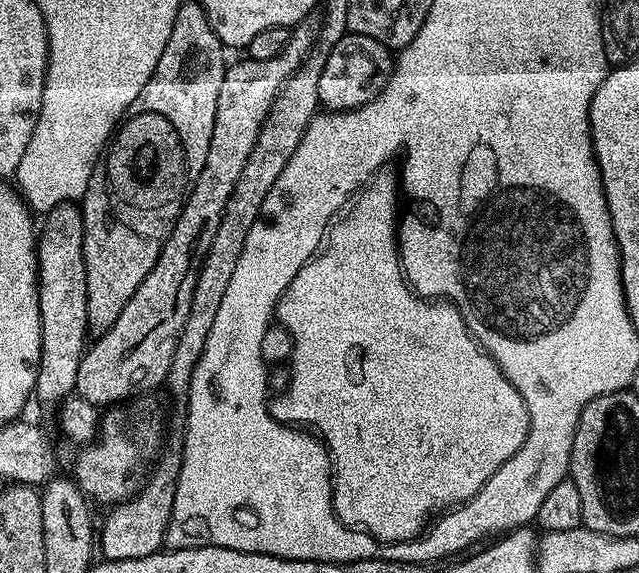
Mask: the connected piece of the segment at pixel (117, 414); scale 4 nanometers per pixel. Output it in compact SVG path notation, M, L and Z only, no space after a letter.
M148 392L110 407L100 417L97 440L80 449L83 451L75 458L73 478L79 489L92 503L100 502L105 506L104 508L111 508L116 503L134 498L137 491L143 486L145 475L149 470L147 465L158 456L159 449L163 446L163 406L155 397L154 393Z

